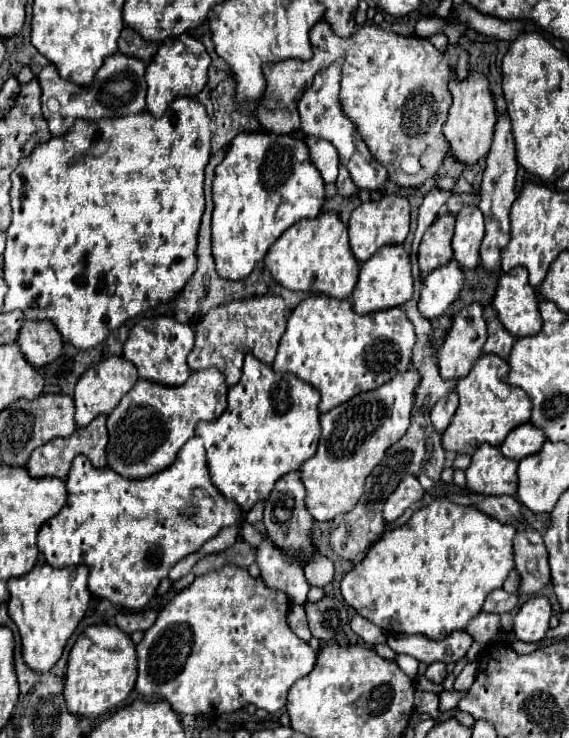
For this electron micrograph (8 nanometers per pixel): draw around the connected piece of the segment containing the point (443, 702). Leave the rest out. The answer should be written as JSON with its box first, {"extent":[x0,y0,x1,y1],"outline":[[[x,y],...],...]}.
{"extent":[439,690,467,712],"outline":[[[451,690],[451,692],[441,692],[439,694],[439,712],[449,712],[457,706],[457,702],[465,696],[467,692],[459,692],[459,690]]]}

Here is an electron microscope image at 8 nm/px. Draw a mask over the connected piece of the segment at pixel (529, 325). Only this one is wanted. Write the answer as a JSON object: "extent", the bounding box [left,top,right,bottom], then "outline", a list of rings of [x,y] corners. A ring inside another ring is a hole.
{"extent":[493,266,541,336],"outline":[[[517,266],[511,272],[499,276],[493,308],[497,318],[513,336],[533,336],[541,328],[541,316],[537,310],[537,292],[527,282],[527,270]]]}

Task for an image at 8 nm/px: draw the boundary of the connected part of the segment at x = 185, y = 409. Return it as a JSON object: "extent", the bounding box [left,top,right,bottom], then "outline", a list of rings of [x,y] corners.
{"extent":[107,368,227,480],"outline":[[[217,368],[191,372],[183,386],[159,386],[149,380],[137,380],[137,384],[123,396],[119,406],[107,416],[109,444],[107,444],[107,466],[129,480],[149,478],[173,464],[181,446],[193,436],[199,422],[211,422],[227,408],[227,384]]]}

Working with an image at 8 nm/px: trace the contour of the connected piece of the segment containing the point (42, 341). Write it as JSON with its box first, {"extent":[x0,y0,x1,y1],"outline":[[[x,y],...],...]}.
{"extent":[17,320,63,368],"outline":[[[31,320],[23,322],[17,344],[23,358],[27,358],[27,362],[33,368],[51,364],[61,354],[63,348],[63,340],[59,338],[59,332],[55,332],[51,322],[31,322]]]}

